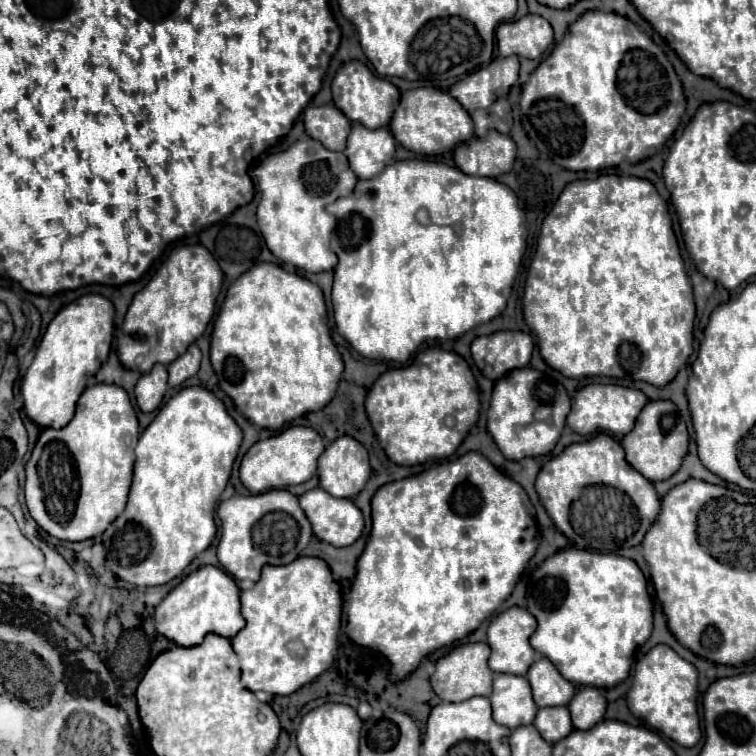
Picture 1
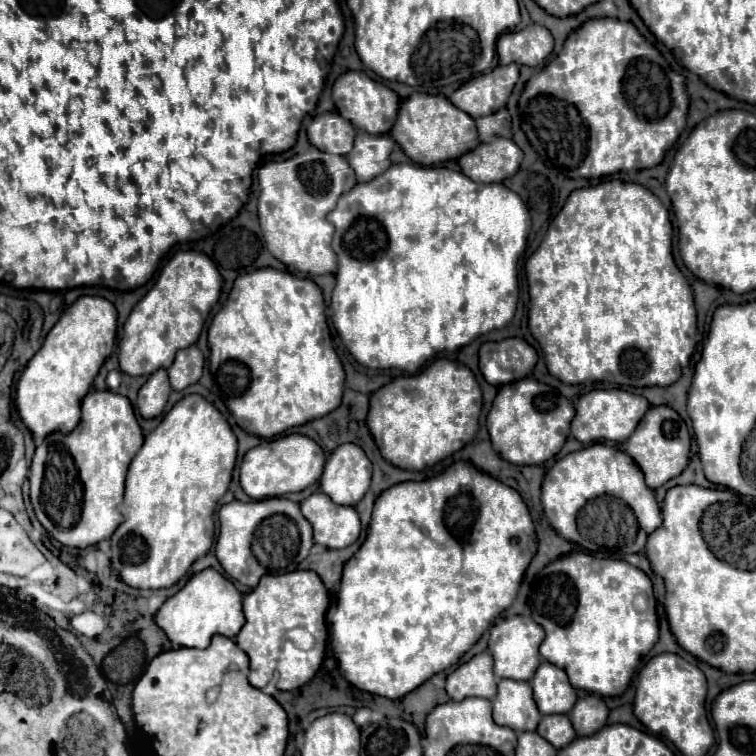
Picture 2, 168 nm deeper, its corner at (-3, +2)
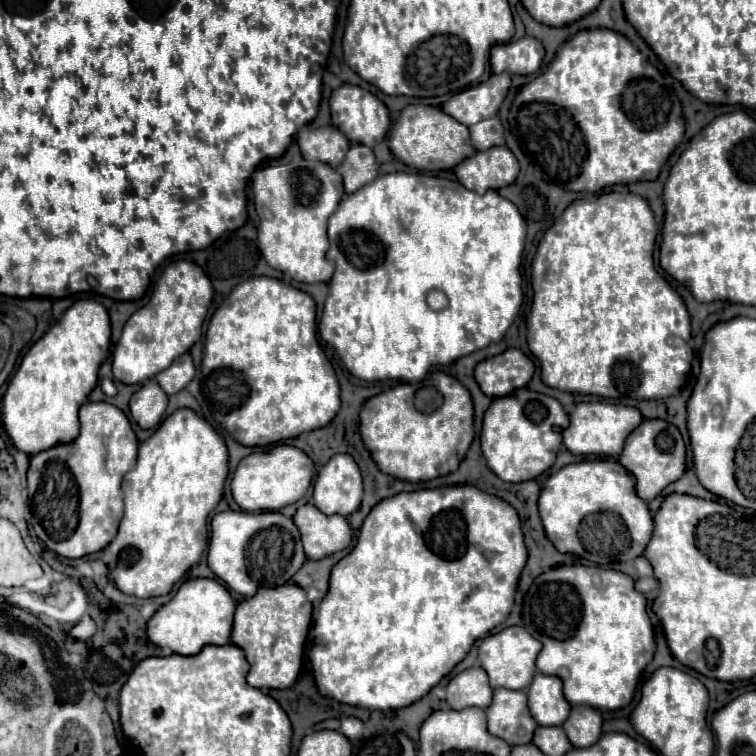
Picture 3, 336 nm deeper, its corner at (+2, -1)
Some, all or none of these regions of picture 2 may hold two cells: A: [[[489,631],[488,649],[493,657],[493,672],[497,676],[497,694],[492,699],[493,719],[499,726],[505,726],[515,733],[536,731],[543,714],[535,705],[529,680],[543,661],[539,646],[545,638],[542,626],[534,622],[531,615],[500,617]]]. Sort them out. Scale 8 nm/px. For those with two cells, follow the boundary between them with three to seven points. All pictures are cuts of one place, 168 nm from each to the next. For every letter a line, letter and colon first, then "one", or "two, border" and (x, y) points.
A: two, border (498, 680), (502, 677), (509, 677), (514, 680), (528, 681)

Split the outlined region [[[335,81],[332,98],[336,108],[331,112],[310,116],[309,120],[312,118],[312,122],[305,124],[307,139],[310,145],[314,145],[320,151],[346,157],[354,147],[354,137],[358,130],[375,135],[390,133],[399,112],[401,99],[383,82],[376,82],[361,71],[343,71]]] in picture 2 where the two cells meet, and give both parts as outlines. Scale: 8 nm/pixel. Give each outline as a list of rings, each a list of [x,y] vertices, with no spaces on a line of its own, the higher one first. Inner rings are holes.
[[[356,70],[343,71],[335,80],[332,88],[332,98],[335,110],[342,118],[352,123],[358,130],[365,130],[368,134],[389,134],[399,112],[401,99],[398,94],[385,86],[383,82],[376,82],[364,72]]]
[[[337,110],[318,115],[312,114],[309,120],[311,118],[312,122],[305,124],[310,145],[327,154],[346,157],[351,152],[354,147],[354,137],[358,131],[357,127],[346,118],[342,118]]]

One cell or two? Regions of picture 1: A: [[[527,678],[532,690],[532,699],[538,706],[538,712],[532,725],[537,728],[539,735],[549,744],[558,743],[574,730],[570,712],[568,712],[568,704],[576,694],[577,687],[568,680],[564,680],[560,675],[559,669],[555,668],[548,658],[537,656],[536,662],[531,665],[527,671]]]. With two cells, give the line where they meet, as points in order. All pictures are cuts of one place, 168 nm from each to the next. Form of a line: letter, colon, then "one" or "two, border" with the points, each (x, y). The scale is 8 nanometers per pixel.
A: two, border (567, 707), (562, 705), (538, 708)

